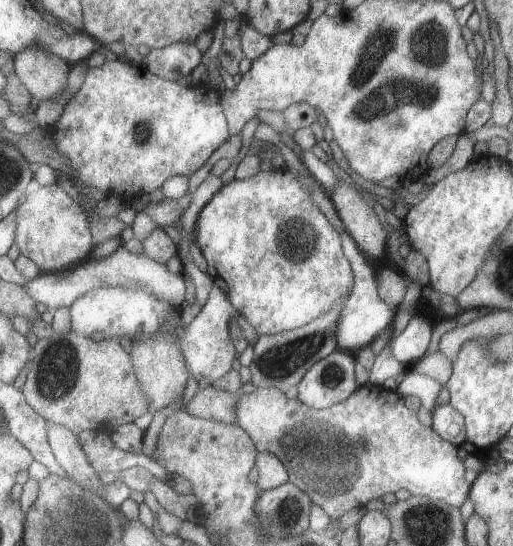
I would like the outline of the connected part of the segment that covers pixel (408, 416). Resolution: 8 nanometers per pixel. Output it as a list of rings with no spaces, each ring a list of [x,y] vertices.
[[[368,384],[358,387],[346,401],[337,403],[331,408],[317,410],[305,406],[302,402],[299,402],[298,399],[288,399],[285,393],[276,388],[256,388],[251,394],[246,394],[241,391],[236,395],[236,425],[245,429],[245,432],[251,437],[258,453],[273,453],[286,468],[289,475],[289,482],[293,483],[293,485],[303,492],[306,492],[313,503],[320,506],[333,520],[341,518],[351,509],[365,507],[372,499],[377,499],[387,493],[396,494],[401,489],[406,489],[408,492],[411,492],[412,496],[426,496],[435,500],[442,500],[448,505],[460,509],[461,505],[469,498],[471,485],[467,484],[465,480],[466,469],[464,461],[461,461],[457,456],[459,447],[442,440],[431,427],[423,426],[418,419],[418,413],[407,409],[404,403],[405,399],[400,396],[401,395],[399,395],[397,391],[393,393],[393,391],[387,391],[383,387],[376,387]]]

